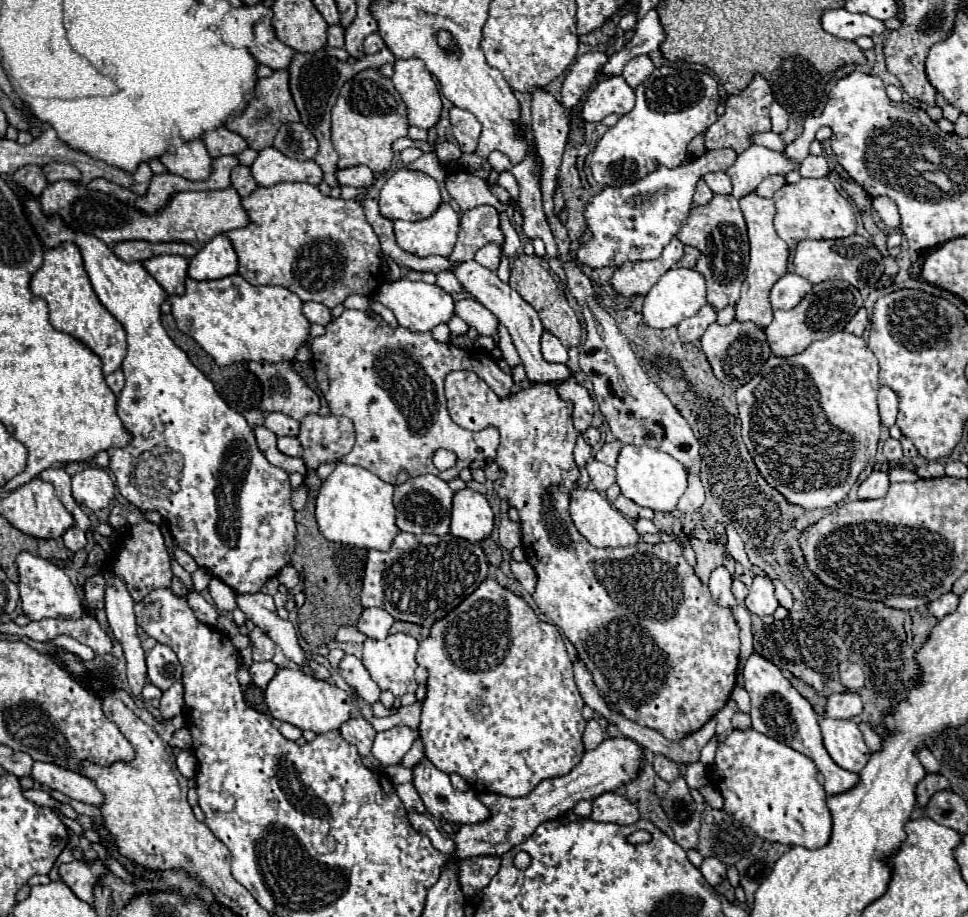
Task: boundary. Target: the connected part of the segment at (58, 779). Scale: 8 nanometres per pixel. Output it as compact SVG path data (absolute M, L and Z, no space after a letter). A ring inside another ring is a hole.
M36 761L30 777L34 781L38 781L40 785L56 789L56 791L60 791L72 799L78 799L82 803L90 803L90 805L98 807L104 801L104 795L96 789L96 785L90 779L82 777L76 771L68 771L60 765L54 765L54 763Z

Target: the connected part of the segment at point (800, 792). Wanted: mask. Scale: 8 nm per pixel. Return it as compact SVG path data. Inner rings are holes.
M736 729L718 745L710 771L714 787L724 797L724 811L742 825L748 825L762 839L790 847L802 845L806 849L818 849L830 841L832 819L826 805L828 795L816 779L818 769L810 757L756 729Z

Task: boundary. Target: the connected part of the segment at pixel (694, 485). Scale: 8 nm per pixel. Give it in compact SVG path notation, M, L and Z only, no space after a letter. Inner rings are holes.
M690 475L688 477L688 489L678 501L678 511L680 513L696 513L704 505L704 487L698 477Z

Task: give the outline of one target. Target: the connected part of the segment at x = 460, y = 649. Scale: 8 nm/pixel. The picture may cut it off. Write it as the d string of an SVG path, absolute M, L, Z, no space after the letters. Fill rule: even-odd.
M484 579L480 583L480 587L468 595L454 611L450 611L444 619L436 621L430 629L430 635L420 643L420 649L416 653L416 663L426 667L428 671L428 681L426 681L426 699L422 703L422 721L420 721L420 739L424 743L424 755L444 773L458 773L460 777L464 777L468 781L468 785L472 787L472 791L476 793L500 793L504 797L524 797L528 795L540 781L544 779L552 779L552 777L560 777L566 775L568 771L572 771L572 767L576 767L576 763L580 763L582 755L584 755L584 745L582 745L582 731L586 727L586 721L582 719L582 707L584 701L580 697L580 691L574 683L574 675L572 675L572 661L566 653L564 641L558 633L558 629L552 623L540 621L538 615L534 613L534 609L518 595L514 595L512 591L508 591L506 587L502 587L496 579Z

